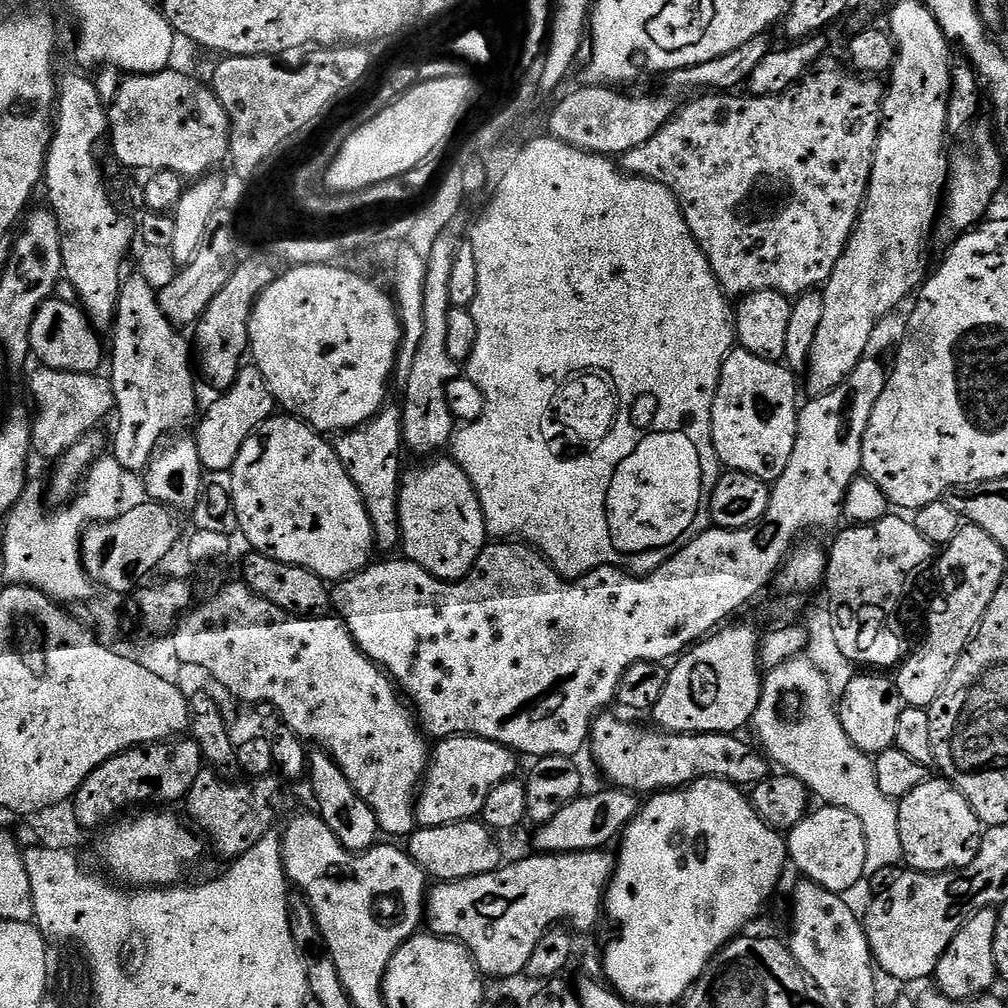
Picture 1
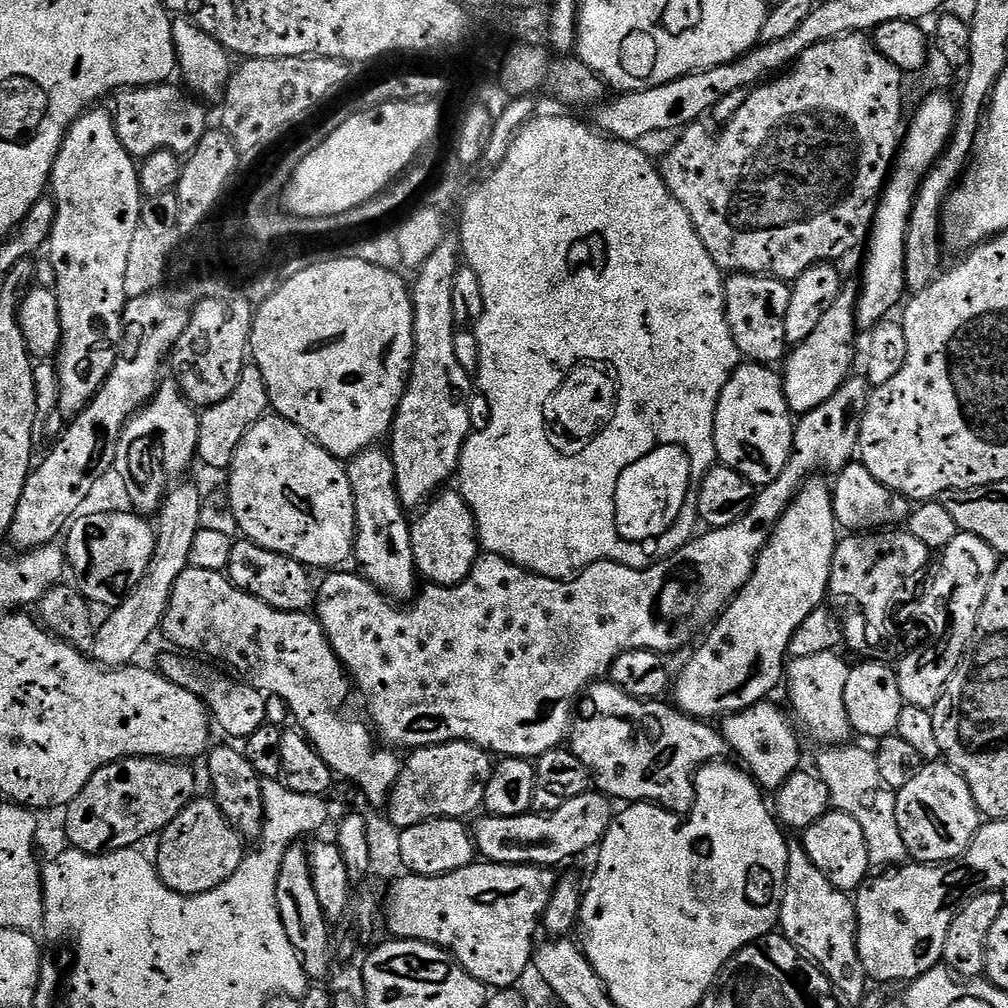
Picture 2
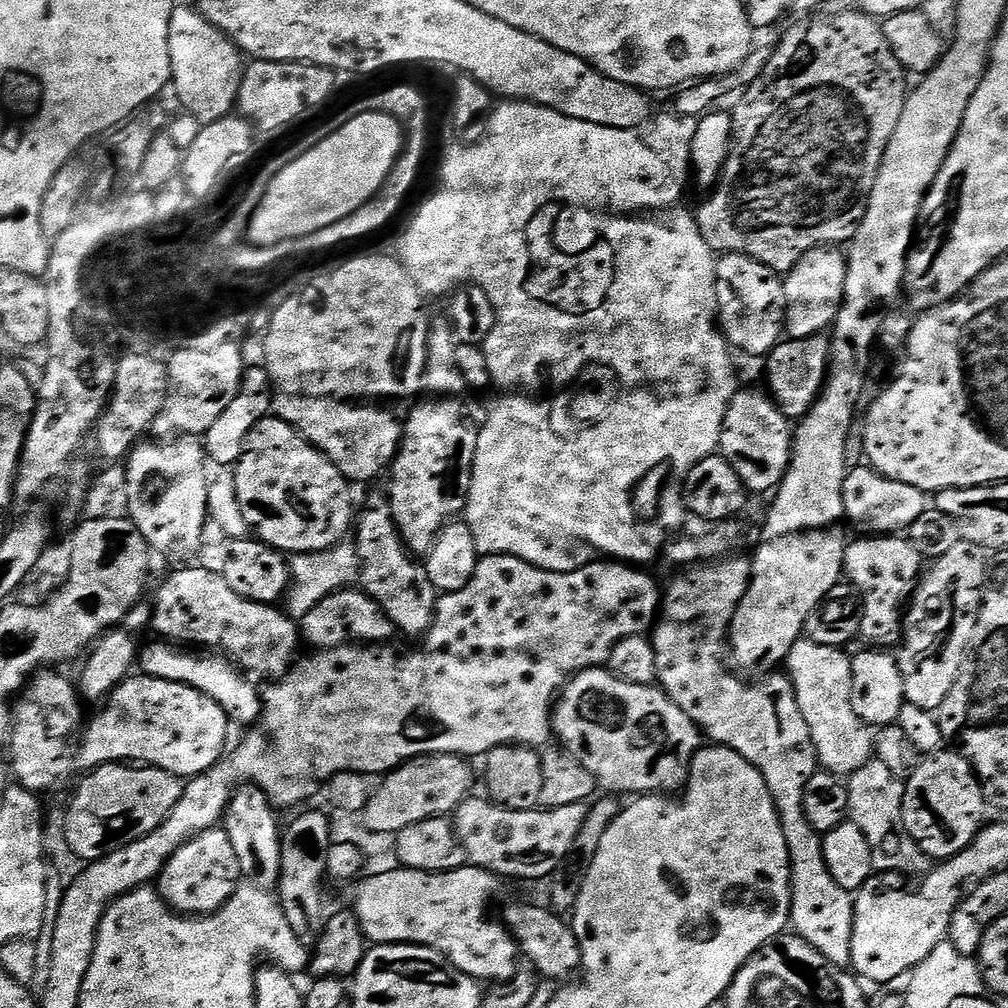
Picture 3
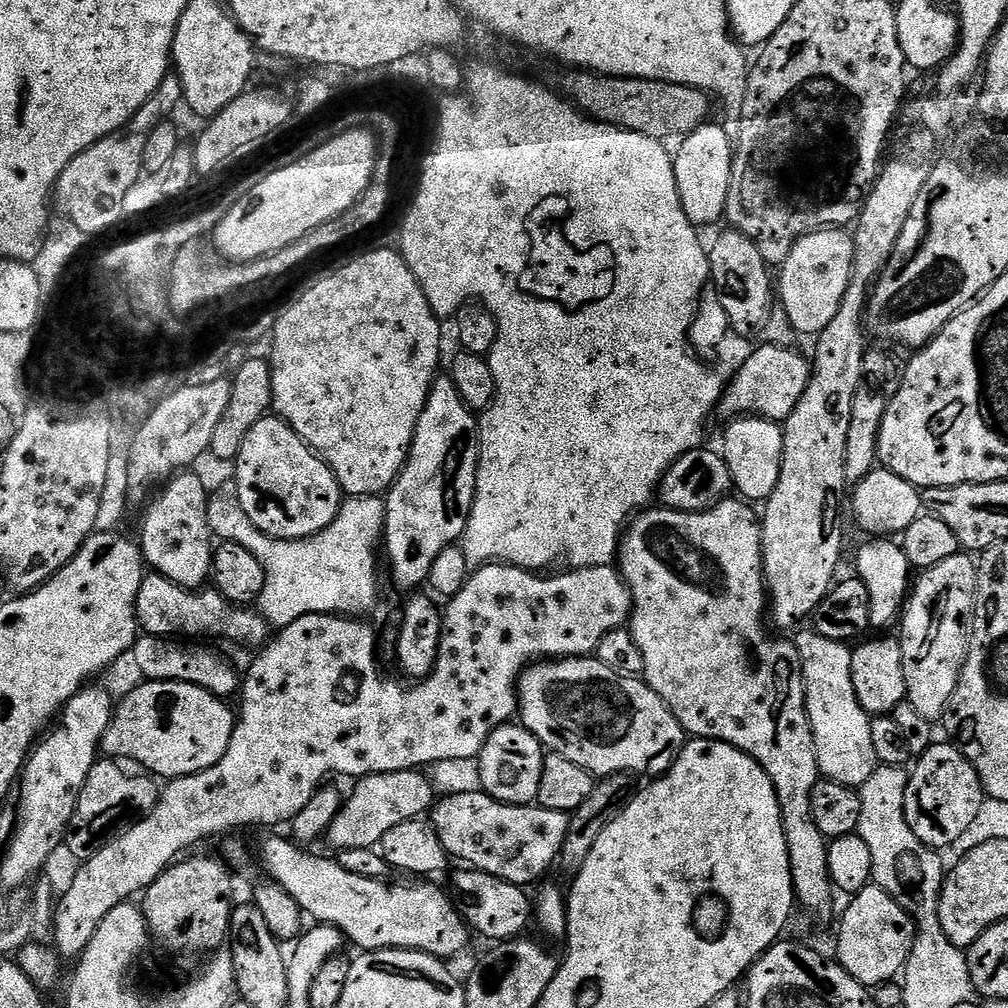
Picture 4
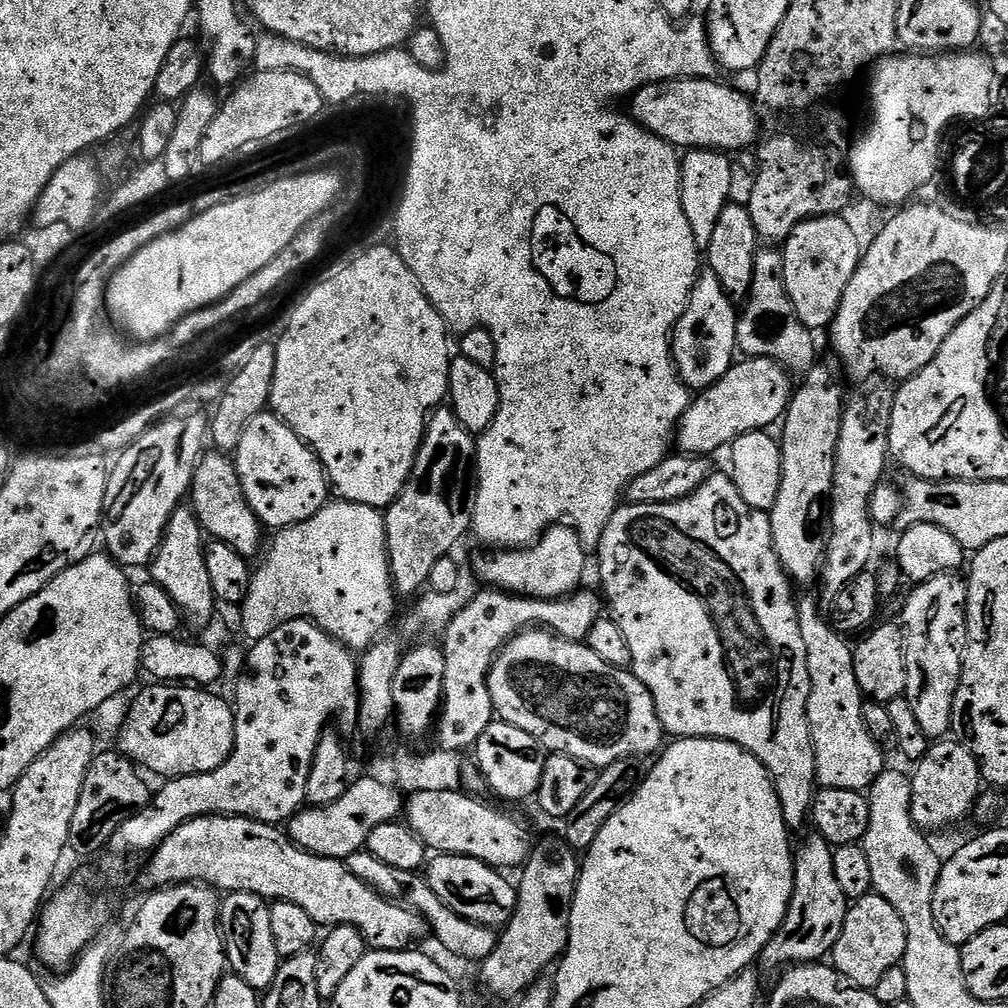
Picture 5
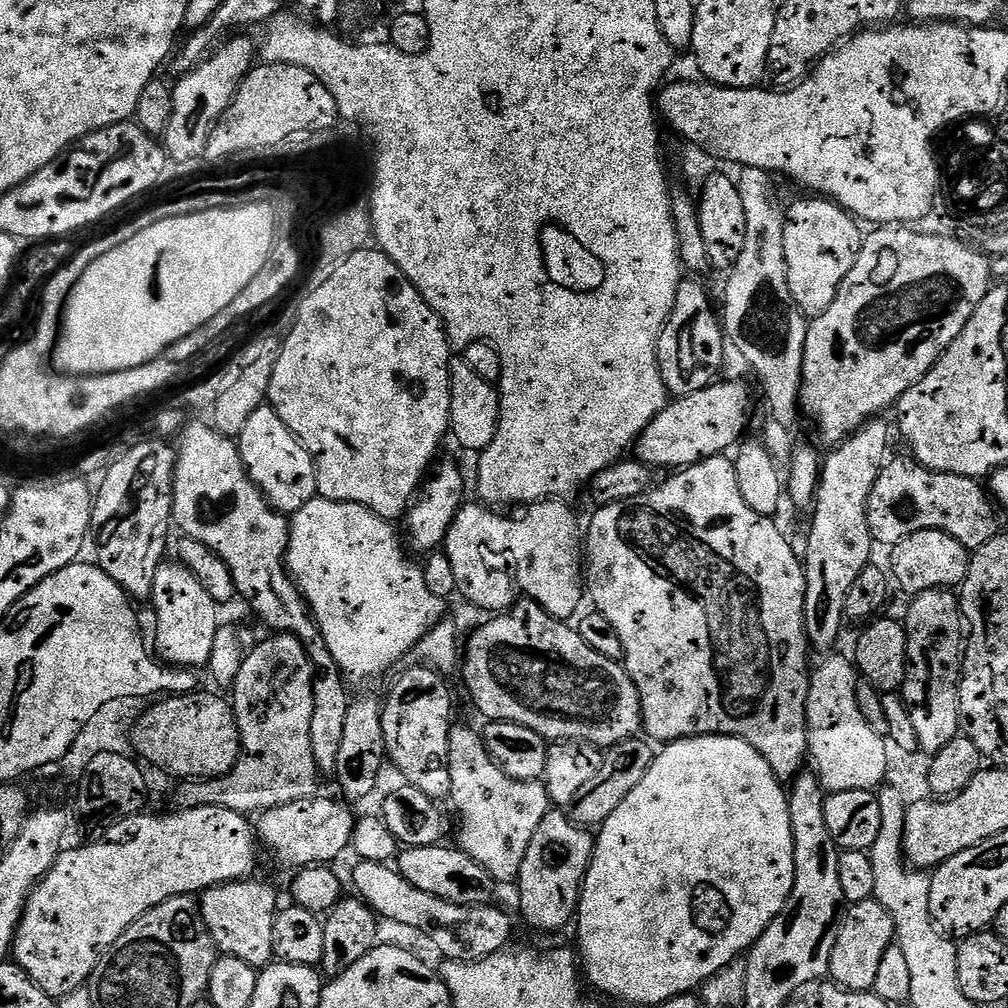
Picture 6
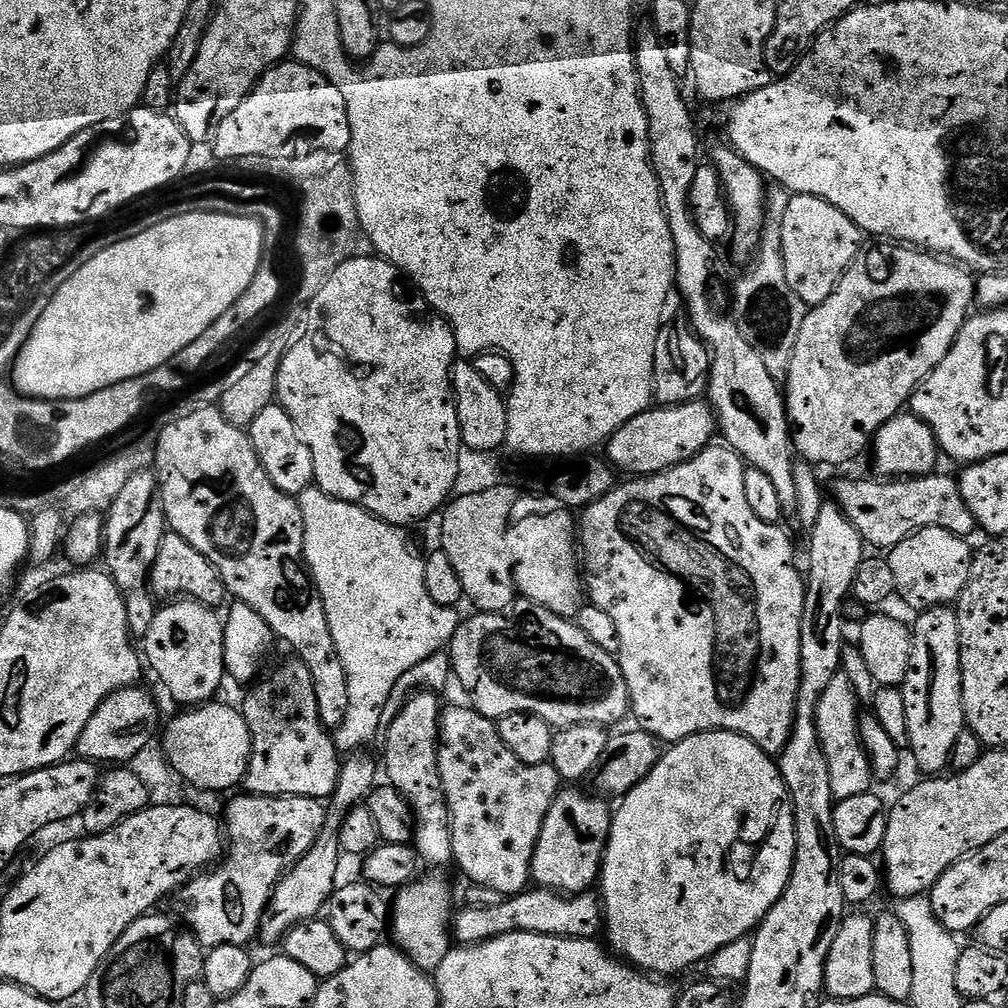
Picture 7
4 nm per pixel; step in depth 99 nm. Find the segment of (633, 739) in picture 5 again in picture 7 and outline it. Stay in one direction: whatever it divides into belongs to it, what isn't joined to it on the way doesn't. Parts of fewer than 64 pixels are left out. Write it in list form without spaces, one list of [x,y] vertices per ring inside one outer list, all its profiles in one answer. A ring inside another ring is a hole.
[[[528,602],[523,606],[525,608],[517,607],[511,614],[473,614],[452,635],[451,671],[455,683],[464,687],[467,703],[489,720],[499,721],[500,717],[510,714],[530,714],[542,718],[556,730],[583,724],[613,726],[624,715],[627,717],[630,705],[619,659],[594,646],[571,619],[558,617],[542,605]]]

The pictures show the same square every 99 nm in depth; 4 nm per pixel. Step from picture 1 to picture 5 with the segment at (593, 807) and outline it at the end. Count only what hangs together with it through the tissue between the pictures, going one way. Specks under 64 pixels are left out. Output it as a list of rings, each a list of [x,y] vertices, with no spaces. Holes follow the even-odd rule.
[[[464,790],[413,792],[407,797],[402,812],[405,817],[408,815],[406,823],[424,843],[425,849],[478,858],[492,868],[519,869],[534,847],[534,836],[528,833],[522,821],[483,804],[480,798]]]

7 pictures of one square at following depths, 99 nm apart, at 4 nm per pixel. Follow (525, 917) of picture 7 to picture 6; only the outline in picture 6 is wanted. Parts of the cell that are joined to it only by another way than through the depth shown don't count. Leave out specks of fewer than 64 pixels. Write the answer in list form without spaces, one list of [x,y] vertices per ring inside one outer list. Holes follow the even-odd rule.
[[[365,860],[356,862],[352,868],[352,888],[356,891],[353,893],[365,904],[369,904],[381,921],[389,920],[392,924],[401,924],[404,928],[413,928],[414,931],[421,932],[444,955],[445,961],[481,960],[487,956],[493,956],[495,952],[503,952],[509,947],[512,920],[502,909],[496,908],[495,903],[474,906],[451,904],[442,898],[434,898],[434,894],[426,894],[426,890],[418,890],[418,886],[410,886],[410,882],[406,882],[406,878],[402,878],[402,874],[395,867]]]

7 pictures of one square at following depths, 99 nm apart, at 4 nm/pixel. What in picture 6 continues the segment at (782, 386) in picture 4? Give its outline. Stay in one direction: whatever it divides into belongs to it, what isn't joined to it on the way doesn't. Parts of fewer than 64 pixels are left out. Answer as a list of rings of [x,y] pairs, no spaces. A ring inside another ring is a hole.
[[[713,382],[702,390],[668,403],[662,414],[658,414],[658,418],[654,418],[654,422],[650,422],[636,439],[635,459],[649,464],[653,470],[683,470],[706,458],[723,456],[729,451],[727,448],[735,449],[748,424],[748,396],[742,384],[720,383]]]

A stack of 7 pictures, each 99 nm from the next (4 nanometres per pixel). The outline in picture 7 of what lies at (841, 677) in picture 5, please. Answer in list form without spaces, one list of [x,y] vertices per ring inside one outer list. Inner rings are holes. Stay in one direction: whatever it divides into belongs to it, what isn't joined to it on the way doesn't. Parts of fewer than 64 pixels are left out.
[[[847,683],[832,684],[822,694],[822,702],[818,702],[818,738],[822,742],[822,750],[826,754],[826,766],[830,766],[830,790],[833,801],[854,798],[854,794],[866,794],[872,791],[874,777],[867,752],[859,738],[858,701]]]

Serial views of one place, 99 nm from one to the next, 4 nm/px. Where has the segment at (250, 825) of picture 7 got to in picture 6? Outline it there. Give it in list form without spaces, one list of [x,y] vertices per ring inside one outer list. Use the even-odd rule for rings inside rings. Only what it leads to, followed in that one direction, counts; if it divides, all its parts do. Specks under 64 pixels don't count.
[[[317,794],[259,813],[254,831],[263,851],[265,848],[284,868],[303,870],[331,865],[331,860],[336,860],[344,851],[349,851],[358,819],[347,803],[336,800],[327,800],[323,794]],[[256,879],[234,880],[231,884],[208,888],[199,897],[198,903],[200,917],[206,922],[217,949],[223,955],[242,958],[242,962],[250,962],[252,968],[263,970],[274,960],[272,939],[278,903],[275,890]]]

